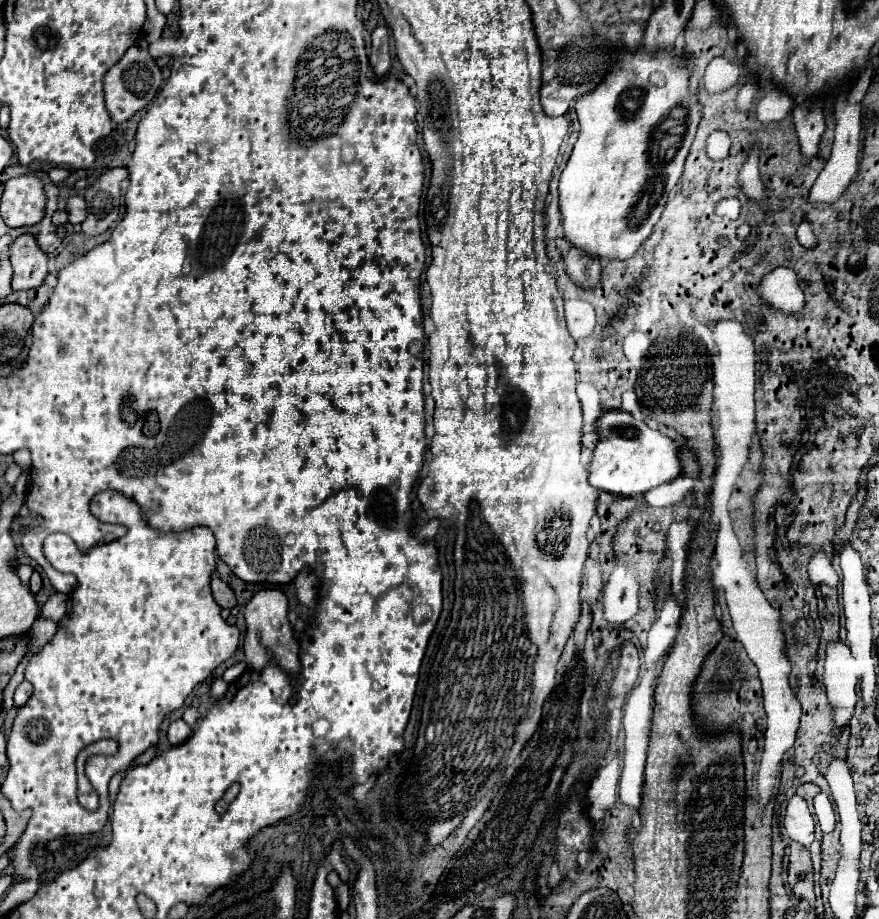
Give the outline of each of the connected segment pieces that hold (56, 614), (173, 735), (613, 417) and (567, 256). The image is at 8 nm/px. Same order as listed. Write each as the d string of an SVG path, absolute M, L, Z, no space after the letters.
M56 592L42 606L42 618L50 618L50 620L58 622L64 614L66 614L66 594Z
M182 719L174 721L167 731L167 738L171 745L183 743L192 734L191 728Z
M624 410L602 412L596 420L594 430L598 432L598 442L596 442L596 448L592 452L590 476L588 476L588 480L594 488L606 490L606 492L616 494L616 496L640 496L646 490L660 486L660 484L666 484L666 482L672 482L674 478L680 476L682 466L680 466L680 452L678 452L676 442L672 438L660 434L658 430L648 428L644 422L632 418L628 412L624 412Z
M558 234L556 246L562 252L564 266L570 278L584 288L594 288L600 280L600 260L596 256L580 252L580 248L572 246L572 242L564 234Z

